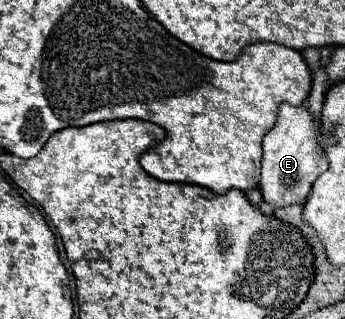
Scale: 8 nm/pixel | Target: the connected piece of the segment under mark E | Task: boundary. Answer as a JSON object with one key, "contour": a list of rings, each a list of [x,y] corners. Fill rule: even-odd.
{"contour":[[[281,104],[275,128],[263,138],[263,168],[261,168],[261,194],[273,208],[303,204],[319,174],[327,170],[327,158],[319,148],[319,126],[305,106]]]}

